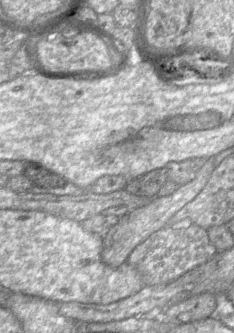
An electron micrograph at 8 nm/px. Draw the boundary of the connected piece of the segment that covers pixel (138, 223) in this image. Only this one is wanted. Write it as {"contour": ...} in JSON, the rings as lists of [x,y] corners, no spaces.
{"contour":[[[206,159],[202,168],[195,178],[183,185],[178,186],[176,191],[165,197],[155,197],[150,202],[138,209],[131,210],[112,226],[103,237],[103,249],[101,258],[104,264],[112,268],[125,263],[134,248],[146,240],[152,233],[168,225],[171,217],[187,203],[192,201],[204,188],[213,172],[215,159]]]}

